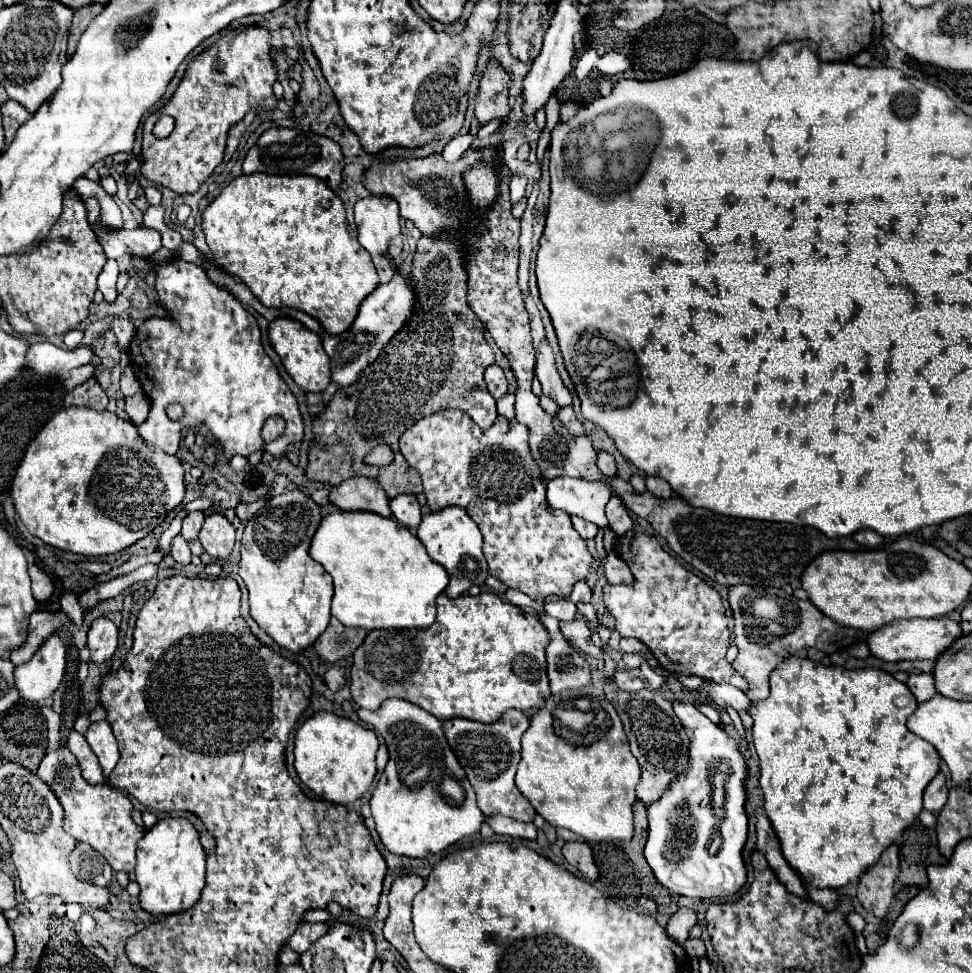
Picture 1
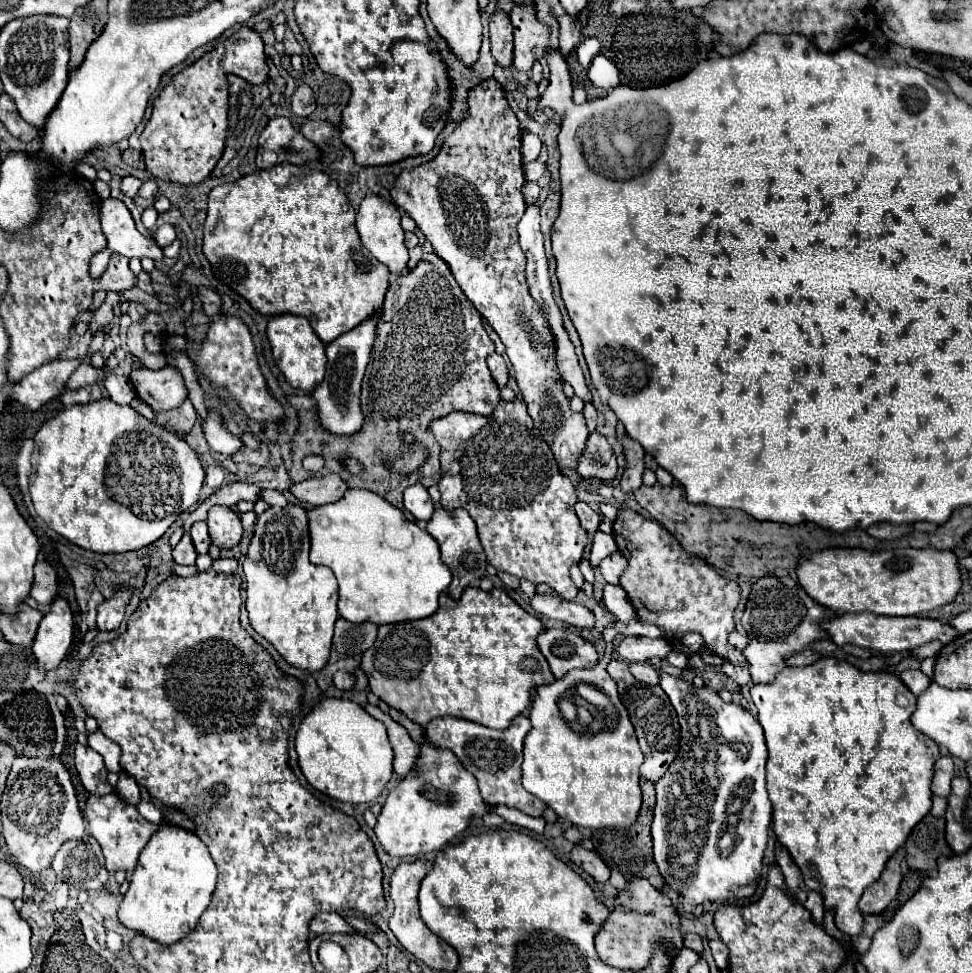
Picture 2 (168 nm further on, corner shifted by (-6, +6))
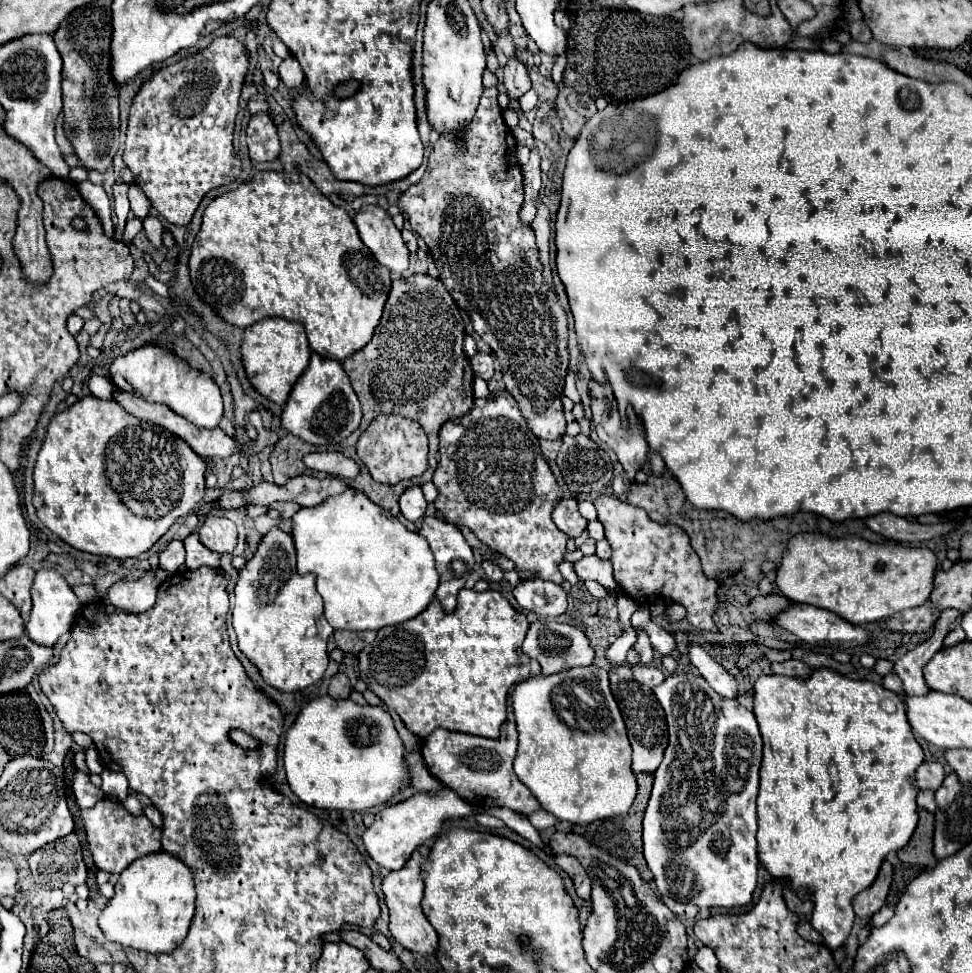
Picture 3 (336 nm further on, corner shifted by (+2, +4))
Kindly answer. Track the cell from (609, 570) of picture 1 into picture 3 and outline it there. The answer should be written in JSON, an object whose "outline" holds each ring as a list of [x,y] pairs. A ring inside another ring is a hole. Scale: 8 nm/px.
{"outline":[[[596,554],[584,556],[580,562],[574,564],[574,570],[580,576],[580,580],[594,580],[594,582],[602,584],[614,598],[618,598],[618,588],[616,588],[616,582],[612,578],[610,560],[602,560]]]}

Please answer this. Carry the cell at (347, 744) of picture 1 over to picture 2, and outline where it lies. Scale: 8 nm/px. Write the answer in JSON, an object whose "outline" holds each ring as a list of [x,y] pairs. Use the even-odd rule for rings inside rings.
{"outline":[[[324,698],[300,722],[296,734],[298,764],[312,788],[350,804],[374,802],[392,778],[394,752],[386,726],[372,718],[360,704],[346,698]]]}

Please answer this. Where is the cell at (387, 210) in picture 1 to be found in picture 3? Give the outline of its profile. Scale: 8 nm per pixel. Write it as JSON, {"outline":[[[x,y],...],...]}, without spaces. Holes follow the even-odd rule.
{"outline":[[[364,204],[354,218],[360,240],[368,246],[372,256],[392,272],[404,272],[408,268],[408,248],[394,226],[390,214],[380,206]]]}

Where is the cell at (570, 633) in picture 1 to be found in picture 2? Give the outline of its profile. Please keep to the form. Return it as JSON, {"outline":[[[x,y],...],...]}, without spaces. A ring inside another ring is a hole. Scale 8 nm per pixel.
{"outline":[[[536,594],[532,600],[530,600],[530,606],[550,618],[550,620],[560,620],[560,622],[568,622],[572,626],[578,626],[578,628],[592,628],[594,626],[594,614],[582,606],[582,604],[576,604],[576,602],[568,602],[560,596],[542,596],[542,594]]]}

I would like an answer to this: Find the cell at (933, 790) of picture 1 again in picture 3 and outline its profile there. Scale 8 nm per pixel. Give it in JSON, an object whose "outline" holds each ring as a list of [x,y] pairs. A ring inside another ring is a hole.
{"outline":[[[922,762],[916,770],[916,784],[920,790],[936,790],[944,782],[944,766],[940,762]]]}

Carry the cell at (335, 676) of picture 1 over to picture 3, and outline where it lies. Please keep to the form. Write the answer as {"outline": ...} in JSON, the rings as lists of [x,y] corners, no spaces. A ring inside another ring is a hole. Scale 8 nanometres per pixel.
{"outline":[[[338,672],[336,676],[332,676],[332,680],[330,680],[330,686],[328,686],[328,694],[332,696],[332,698],[348,698],[350,696],[350,680],[348,680],[348,676],[346,674],[342,674],[342,672]]]}

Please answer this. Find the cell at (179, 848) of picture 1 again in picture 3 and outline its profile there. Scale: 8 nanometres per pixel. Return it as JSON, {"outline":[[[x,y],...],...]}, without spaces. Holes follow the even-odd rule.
{"outline":[[[154,852],[154,856],[134,860],[134,864],[118,876],[114,888],[116,894],[108,900],[98,920],[108,940],[150,954],[172,952],[180,946],[196,908],[194,874],[190,874],[188,864],[182,864],[178,856],[168,856],[168,852]]]}

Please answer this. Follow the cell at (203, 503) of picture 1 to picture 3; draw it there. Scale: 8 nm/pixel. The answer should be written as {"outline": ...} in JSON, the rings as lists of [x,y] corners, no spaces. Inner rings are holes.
{"outline":[[[354,488],[316,508],[300,508],[292,516],[292,536],[298,552],[298,572],[316,574],[316,590],[324,600],[324,616],[332,628],[380,630],[406,622],[430,604],[438,588],[438,572],[426,540],[422,540],[418,532],[406,530],[384,508]]]}

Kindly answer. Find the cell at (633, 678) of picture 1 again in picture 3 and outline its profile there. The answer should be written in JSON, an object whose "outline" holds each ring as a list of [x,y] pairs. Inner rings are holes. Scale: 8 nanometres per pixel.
{"outline":[[[634,666],[632,672],[634,672],[634,680],[638,680],[640,684],[644,684],[648,688],[654,688],[664,680],[662,670],[658,670],[654,666]]]}

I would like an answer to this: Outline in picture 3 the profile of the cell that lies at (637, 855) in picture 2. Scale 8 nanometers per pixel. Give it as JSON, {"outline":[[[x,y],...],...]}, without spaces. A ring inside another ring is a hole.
{"outline":[[[638,774],[636,776],[638,780],[638,796],[628,812],[628,816],[624,818],[614,818],[614,820],[602,820],[602,822],[594,822],[590,826],[574,826],[574,832],[584,836],[588,842],[592,842],[594,846],[606,850],[608,854],[616,856],[616,858],[622,858],[624,862],[632,864],[638,868],[642,880],[646,880],[648,884],[652,882],[652,872],[648,870],[646,866],[646,860],[642,858],[642,816],[644,816],[644,808],[646,808],[646,802],[648,802],[648,796],[650,796],[650,790],[652,790],[652,774]]]}

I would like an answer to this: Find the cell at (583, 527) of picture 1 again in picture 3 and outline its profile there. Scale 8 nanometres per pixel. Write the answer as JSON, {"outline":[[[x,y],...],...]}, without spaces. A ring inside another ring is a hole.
{"outline":[[[564,498],[554,510],[554,524],[570,538],[578,538],[586,530],[588,520],[580,516],[576,498]]]}

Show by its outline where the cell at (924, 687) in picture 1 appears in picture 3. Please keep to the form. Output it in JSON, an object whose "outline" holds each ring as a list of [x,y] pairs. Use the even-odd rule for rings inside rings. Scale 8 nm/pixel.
{"outline":[[[888,672],[886,676],[884,676],[884,688],[888,688],[888,690],[892,690],[892,692],[896,692],[900,698],[904,698],[906,696],[906,692],[904,692],[904,686],[902,686],[902,680],[898,678],[898,674],[896,672]]]}

